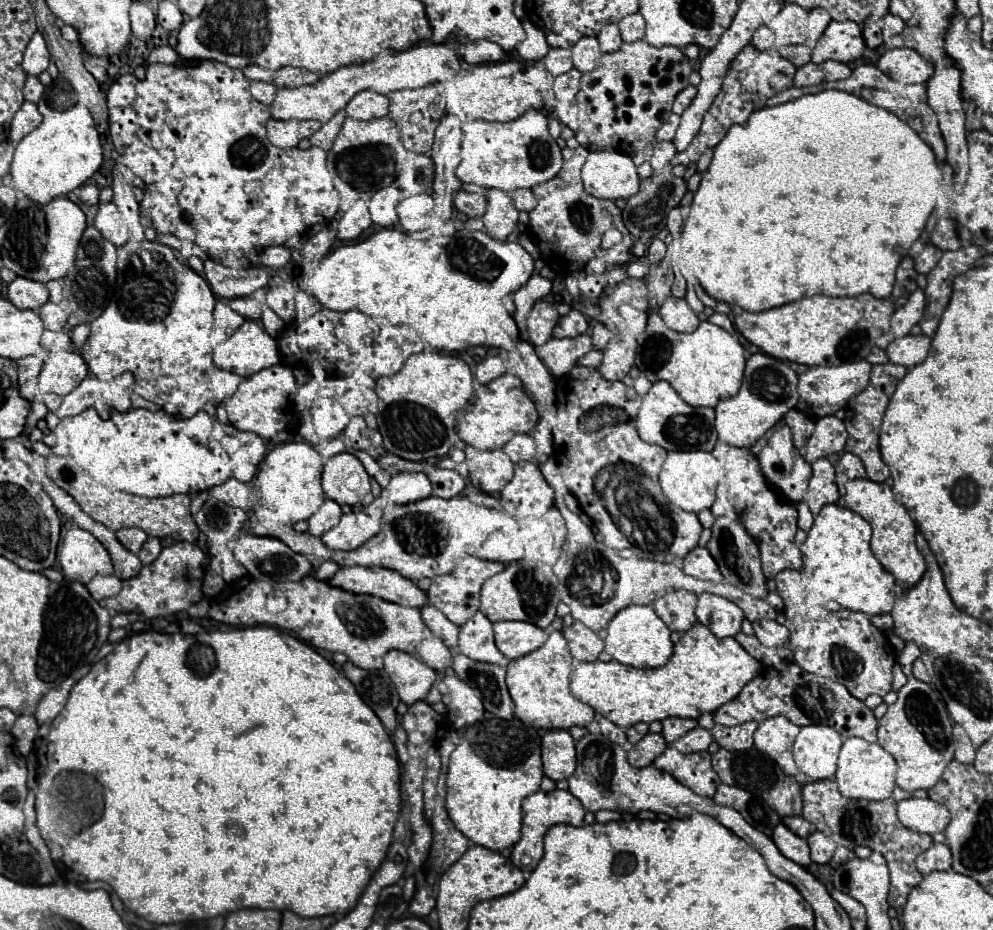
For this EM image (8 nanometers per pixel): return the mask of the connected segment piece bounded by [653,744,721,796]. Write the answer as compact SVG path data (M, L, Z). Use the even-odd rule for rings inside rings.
M667 746L661 756L653 762L655 768L669 772L675 780L691 786L699 796L713 796L717 784L721 782L717 772L711 768L711 752L681 754L675 746Z

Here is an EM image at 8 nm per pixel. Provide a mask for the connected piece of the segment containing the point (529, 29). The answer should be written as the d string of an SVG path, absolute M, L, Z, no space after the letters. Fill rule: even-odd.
M523 22L523 28L525 28L525 34L527 34L527 36L525 36L525 40L517 46L519 56L521 56L523 60L531 60L531 62L543 60L543 58L549 54L549 50L551 50L549 42L545 40L543 30L537 28L537 26L531 24L531 22Z

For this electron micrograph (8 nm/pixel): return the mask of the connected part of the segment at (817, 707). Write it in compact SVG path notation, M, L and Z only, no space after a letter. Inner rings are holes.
M789 662L785 670L773 670L767 674L759 674L755 680L751 680L741 696L737 700L731 700L723 704L719 710L713 712L713 718L717 724L723 726L737 726L749 720L763 722L773 716L785 716L797 726L807 724L827 724L841 732L843 738L857 736L865 738L869 742L877 742L877 718L875 714L855 696L849 694L849 690L843 684L831 682L827 678L807 674L797 664Z

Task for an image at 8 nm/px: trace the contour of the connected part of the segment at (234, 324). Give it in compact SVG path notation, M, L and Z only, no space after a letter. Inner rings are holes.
M217 300L217 304L215 304L215 326L213 326L211 342L217 344L217 342L227 340L243 322L245 322L245 318L239 316L239 314L229 306L229 302Z

